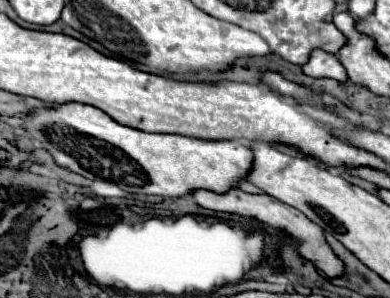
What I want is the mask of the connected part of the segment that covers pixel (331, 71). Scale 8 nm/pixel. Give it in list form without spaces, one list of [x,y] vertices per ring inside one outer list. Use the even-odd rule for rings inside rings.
[[[313,51],[309,63],[303,65],[303,73],[309,77],[329,77],[335,81],[345,83],[347,81],[347,73],[345,67],[341,65],[341,61],[335,55],[329,55],[325,51]]]

